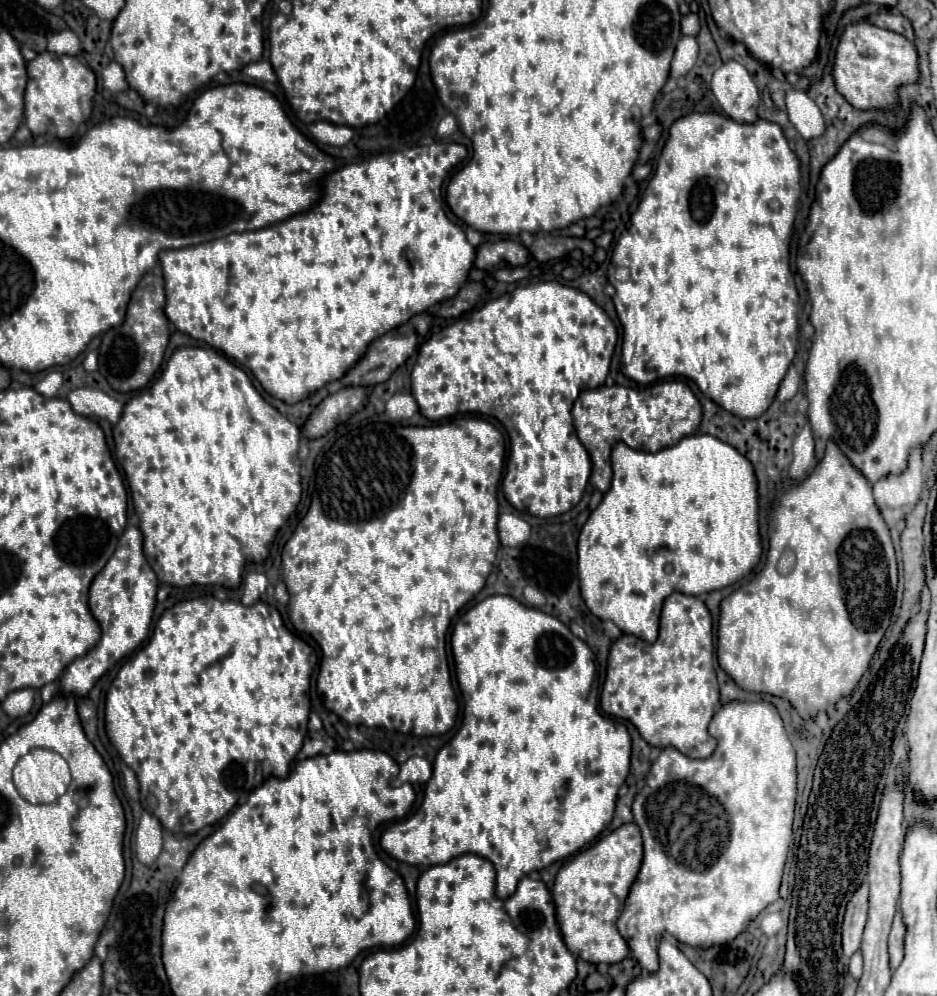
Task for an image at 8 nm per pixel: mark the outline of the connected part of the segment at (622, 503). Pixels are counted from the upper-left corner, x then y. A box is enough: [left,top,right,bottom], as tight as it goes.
[577,434,763,642]

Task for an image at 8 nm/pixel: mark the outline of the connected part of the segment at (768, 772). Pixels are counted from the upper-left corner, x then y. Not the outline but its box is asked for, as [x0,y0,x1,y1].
[617,702,797,974]

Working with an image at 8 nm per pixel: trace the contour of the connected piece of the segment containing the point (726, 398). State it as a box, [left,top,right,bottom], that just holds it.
[607,114,799,418]

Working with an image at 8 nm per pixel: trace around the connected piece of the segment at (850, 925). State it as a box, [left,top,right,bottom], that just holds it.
[843,884,867,958]

